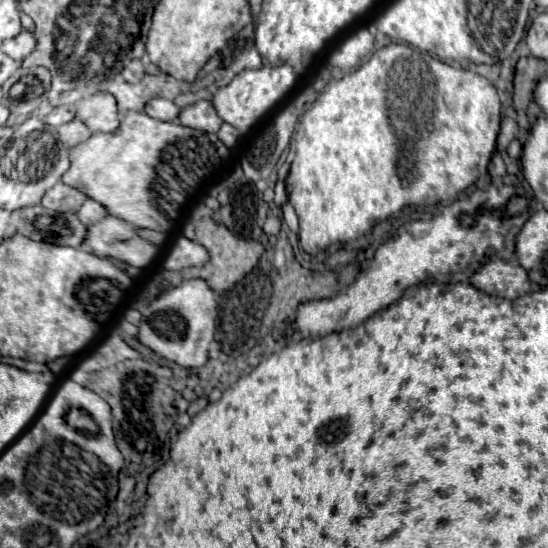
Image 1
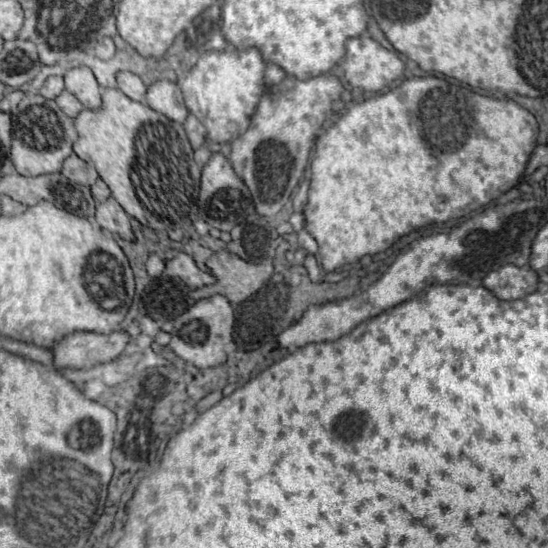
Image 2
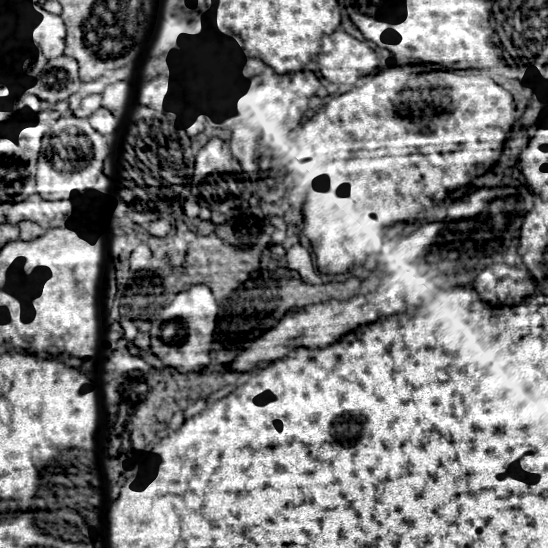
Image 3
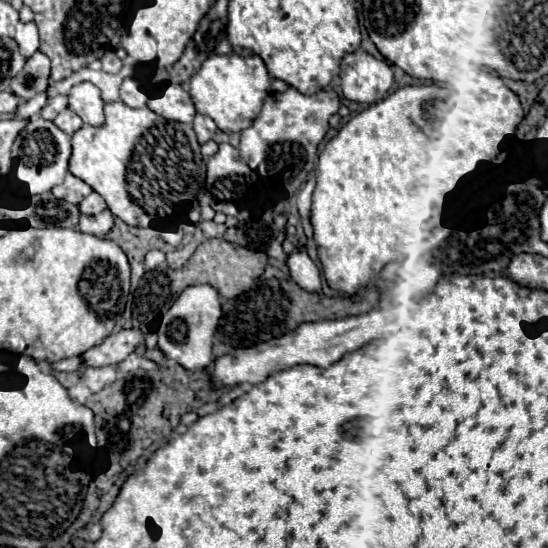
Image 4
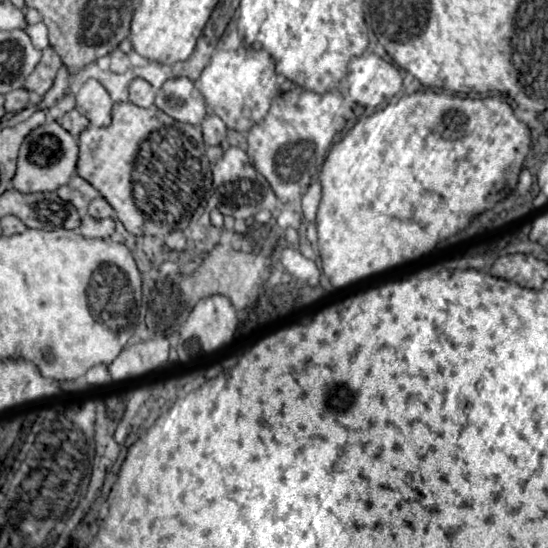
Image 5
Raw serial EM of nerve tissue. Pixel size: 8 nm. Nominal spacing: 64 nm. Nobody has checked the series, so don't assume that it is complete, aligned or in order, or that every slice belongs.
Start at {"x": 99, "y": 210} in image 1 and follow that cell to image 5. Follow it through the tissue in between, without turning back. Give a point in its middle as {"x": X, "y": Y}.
{"x": 100, "y": 209}

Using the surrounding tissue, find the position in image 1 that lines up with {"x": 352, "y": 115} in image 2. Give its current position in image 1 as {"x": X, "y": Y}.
{"x": 331, "y": 94}

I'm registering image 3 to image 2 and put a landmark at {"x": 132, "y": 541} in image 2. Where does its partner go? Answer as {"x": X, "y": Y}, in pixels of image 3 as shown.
{"x": 120, "y": 545}

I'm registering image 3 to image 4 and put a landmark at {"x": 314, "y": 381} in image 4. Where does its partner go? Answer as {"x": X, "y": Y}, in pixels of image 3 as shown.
{"x": 304, "y": 368}

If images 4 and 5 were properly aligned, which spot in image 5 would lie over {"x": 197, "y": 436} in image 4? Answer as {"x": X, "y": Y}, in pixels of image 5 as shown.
{"x": 192, "y": 405}

